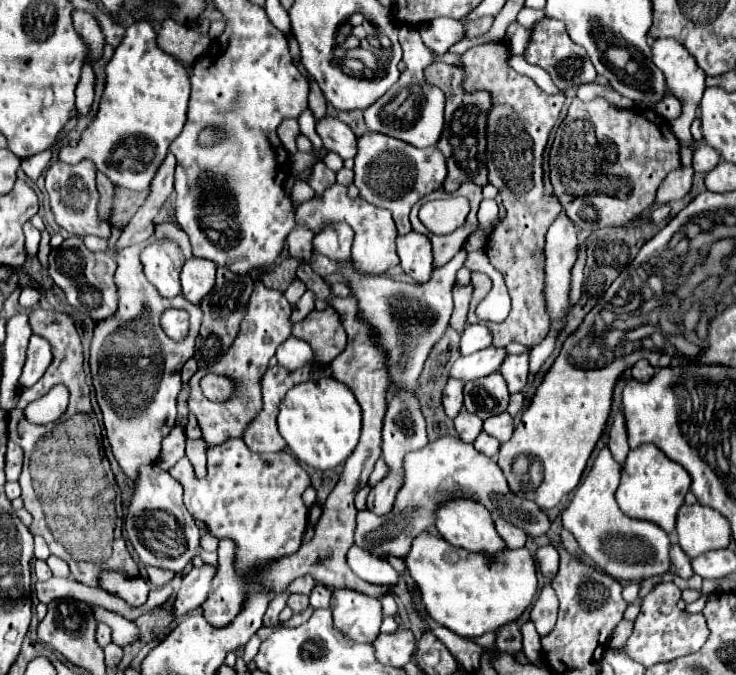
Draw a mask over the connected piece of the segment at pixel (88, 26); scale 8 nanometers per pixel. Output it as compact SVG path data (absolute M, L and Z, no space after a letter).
M74 10L74 28L78 28L78 32L86 38L86 42L90 44L90 56L86 58L86 62L94 62L100 58L102 54L102 44L104 44L104 34L96 22L96 18L84 10Z

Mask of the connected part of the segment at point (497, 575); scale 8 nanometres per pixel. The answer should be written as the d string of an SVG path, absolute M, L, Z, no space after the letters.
M426 530L414 538L404 560L420 588L428 616L464 638L494 632L510 620L516 620L530 606L538 588L534 560L526 548L500 550L496 556L486 556L482 552L470 554L446 542L440 534Z

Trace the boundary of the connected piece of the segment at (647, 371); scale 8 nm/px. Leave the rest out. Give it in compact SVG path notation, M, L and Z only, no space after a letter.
M640 360L640 362L634 364L634 368L632 368L632 376L634 376L636 380L640 380L640 382L648 382L648 380L652 380L654 372L656 372L656 370L654 370L646 360Z

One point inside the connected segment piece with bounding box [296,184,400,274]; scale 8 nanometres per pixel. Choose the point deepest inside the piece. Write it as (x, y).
(373, 252)

